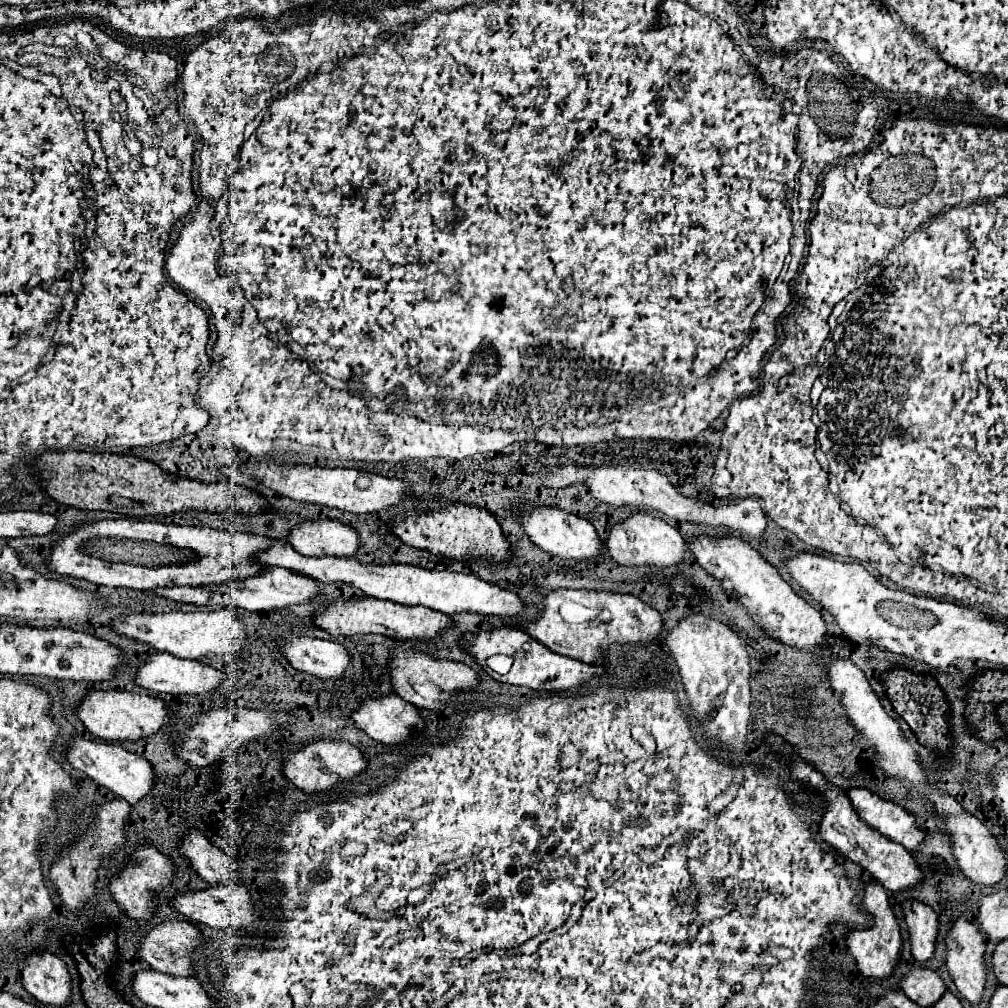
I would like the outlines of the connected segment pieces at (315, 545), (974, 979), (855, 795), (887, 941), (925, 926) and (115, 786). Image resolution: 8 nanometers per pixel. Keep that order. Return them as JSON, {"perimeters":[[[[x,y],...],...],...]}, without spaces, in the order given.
{"perimeters":[[[[331,519],[307,521],[297,525],[287,537],[289,545],[301,555],[321,557],[321,555],[341,555],[357,557],[361,551],[361,537],[353,527]]],[[[957,917],[951,921],[951,927],[945,937],[945,945],[947,945],[945,965],[959,993],[967,1001],[979,1003],[987,979],[985,963],[983,963],[985,945],[981,933],[965,917]]],[[[851,787],[845,791],[857,815],[875,831],[891,839],[893,843],[903,845],[909,851],[917,851],[917,845],[923,841],[925,833],[917,827],[915,819],[899,805],[881,799],[869,789]]],[[[869,883],[865,885],[865,893],[863,893],[863,901],[861,901],[861,909],[865,909],[871,917],[871,927],[867,929],[851,929],[845,933],[845,941],[847,941],[847,951],[855,957],[859,971],[867,977],[877,977],[883,979],[887,975],[893,973],[893,967],[899,959],[899,949],[901,949],[901,935],[899,935],[899,925],[895,921],[895,915],[889,907],[887,901],[887,893],[879,883]]],[[[905,899],[901,903],[901,911],[909,929],[909,941],[915,961],[925,963],[933,957],[935,937],[937,937],[937,915],[925,903],[917,903],[913,899]]],[[[73,737],[71,745],[69,745],[69,751],[67,751],[67,759],[75,769],[83,771],[95,783],[99,783],[105,789],[117,793],[119,797],[123,797],[131,805],[137,805],[157,785],[157,775],[155,775],[153,765],[145,757],[129,753],[119,745],[107,745],[107,743],[99,743],[99,741]]]]}

